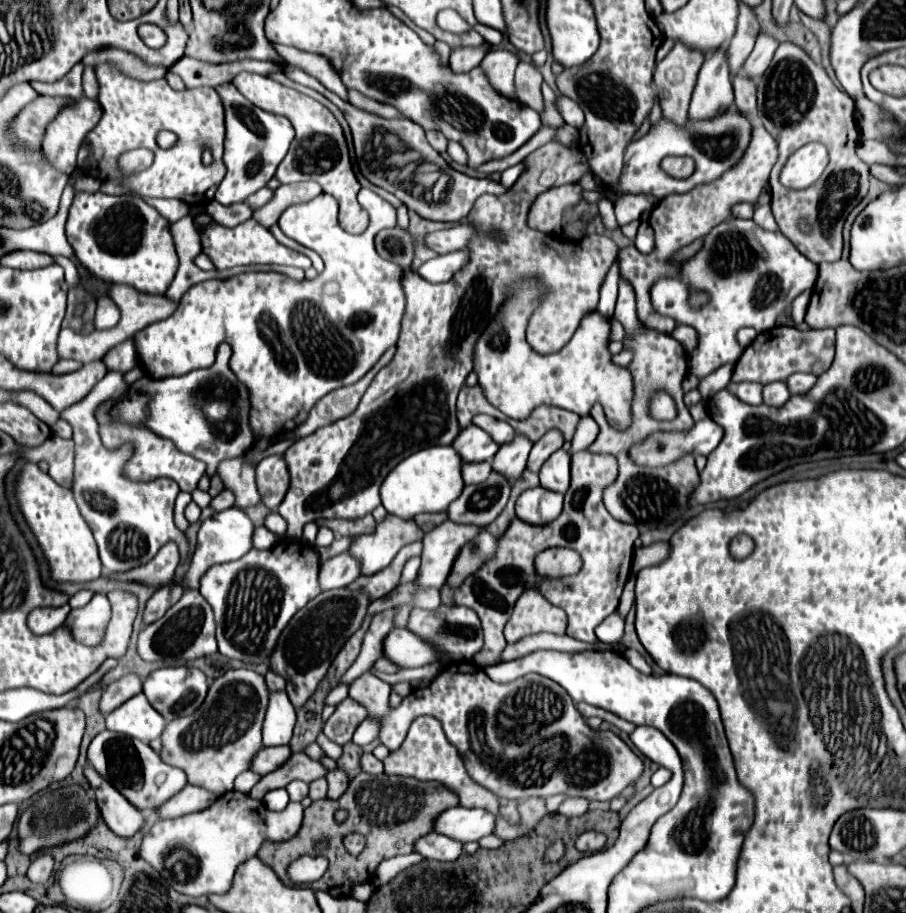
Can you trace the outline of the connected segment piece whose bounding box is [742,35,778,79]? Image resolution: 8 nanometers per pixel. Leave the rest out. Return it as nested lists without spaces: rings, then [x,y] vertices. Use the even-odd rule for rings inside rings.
[[[760,35],[758,41],[756,41],[756,47],[754,51],[750,53],[750,57],[746,59],[742,71],[746,77],[752,77],[752,79],[758,79],[760,75],[764,75],[764,71],[768,69],[772,57],[774,57],[774,51],[776,51],[778,43],[768,37],[768,35]]]

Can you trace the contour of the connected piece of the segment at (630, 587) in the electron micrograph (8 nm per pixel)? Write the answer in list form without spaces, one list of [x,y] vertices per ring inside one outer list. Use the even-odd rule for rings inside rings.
[[[626,581],[624,585],[624,593],[620,597],[620,605],[618,605],[618,613],[622,617],[626,617],[626,613],[630,611],[630,607],[634,605],[634,583],[632,581]]]

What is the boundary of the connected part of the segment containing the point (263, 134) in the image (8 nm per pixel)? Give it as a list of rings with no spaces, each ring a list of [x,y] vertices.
[[[232,83],[214,87],[224,105],[224,123],[226,123],[226,141],[224,141],[224,165],[228,173],[216,191],[216,201],[222,205],[232,205],[246,201],[252,193],[266,187],[274,177],[280,161],[286,157],[290,141],[294,139],[292,123],[282,117],[254,107]]]

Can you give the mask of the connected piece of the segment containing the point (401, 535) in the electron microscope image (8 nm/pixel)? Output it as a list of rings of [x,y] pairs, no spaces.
[[[386,515],[374,533],[356,537],[350,553],[360,559],[364,575],[374,575],[390,565],[401,547],[421,541],[423,536],[424,533],[413,520],[404,521],[394,515]]]

